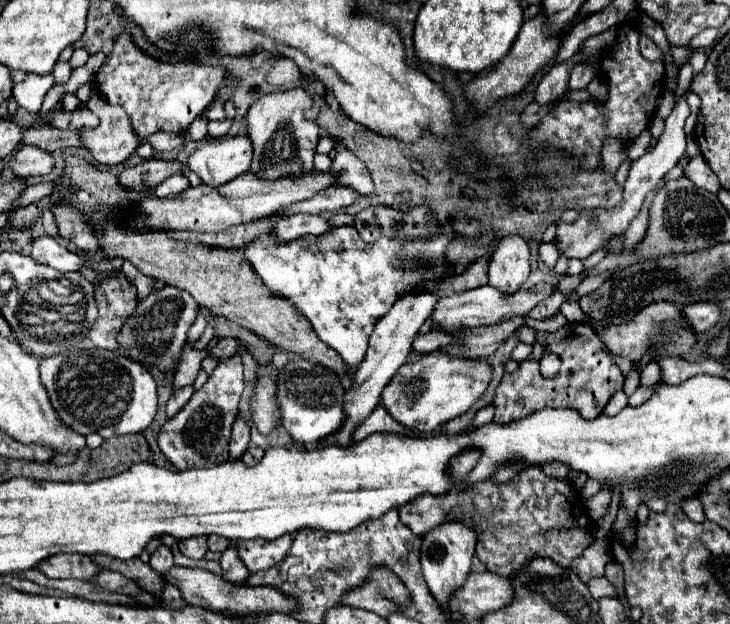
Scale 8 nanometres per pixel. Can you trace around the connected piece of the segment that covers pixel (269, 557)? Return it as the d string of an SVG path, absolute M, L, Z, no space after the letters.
M280 536L278 540L246 540L238 544L238 552L242 562L250 572L266 570L278 562L282 562L292 546L294 538L292 536Z

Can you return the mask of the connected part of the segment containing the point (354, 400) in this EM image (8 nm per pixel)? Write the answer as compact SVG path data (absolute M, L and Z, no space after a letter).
M422 290L418 294L406 294L406 296L398 298L396 304L392 306L392 310L376 322L374 332L370 336L368 356L356 368L352 384L350 384L350 388L346 390L346 396L344 396L344 414L346 414L344 424L332 436L326 436L324 440L320 440L318 446L338 446L340 444L340 448L346 448L350 444L350 438L352 438L354 430L380 404L382 388L390 382L390 378L396 374L396 370L406 362L406 358L410 354L410 344L412 344L414 336L418 334L420 326L424 324L424 320L434 312L436 302L438 302L438 294L434 294L430 290Z

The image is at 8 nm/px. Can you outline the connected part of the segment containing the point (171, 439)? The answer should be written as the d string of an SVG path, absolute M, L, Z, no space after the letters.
M230 356L220 360L214 372L208 376L208 382L194 392L188 404L174 418L170 418L162 426L158 434L158 446L178 472L192 468L210 468L216 466L222 458L226 458L230 428L234 416L238 414L238 400L244 388L242 372L244 370L240 356Z

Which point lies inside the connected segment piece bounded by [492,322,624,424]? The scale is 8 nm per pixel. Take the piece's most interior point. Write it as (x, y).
(588, 378)

